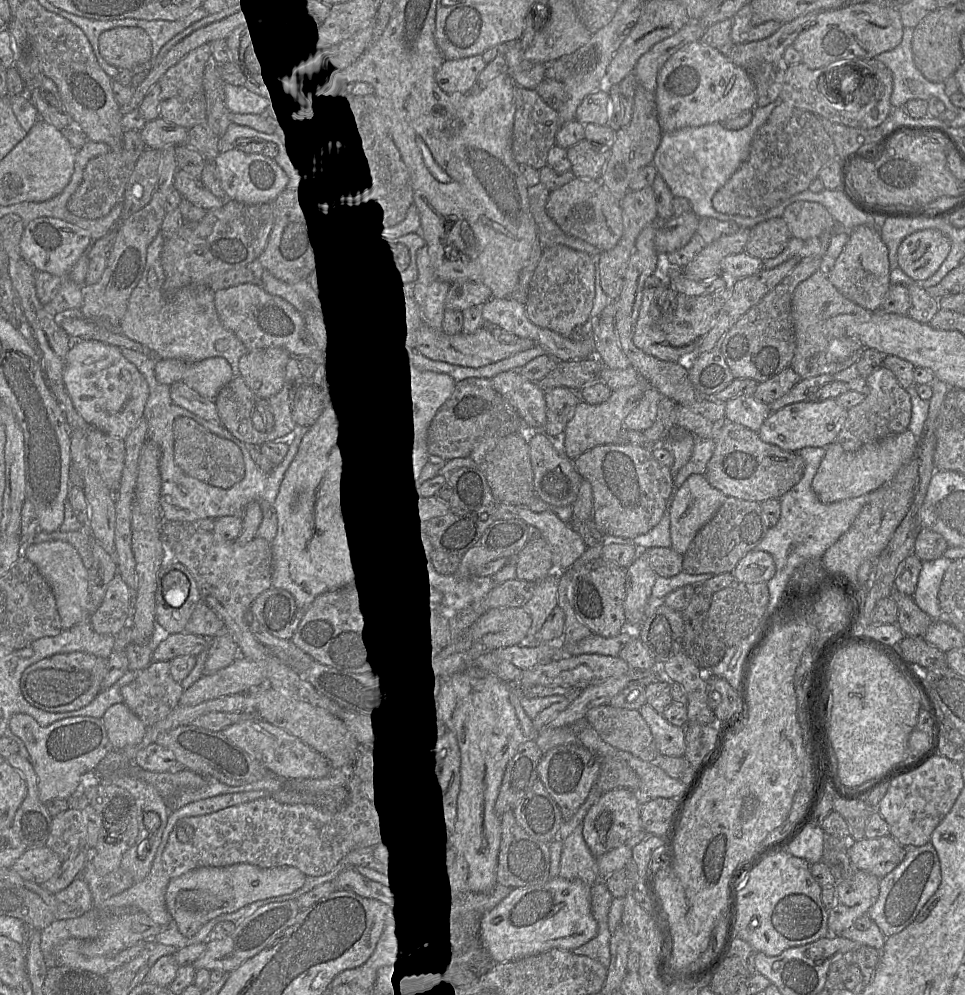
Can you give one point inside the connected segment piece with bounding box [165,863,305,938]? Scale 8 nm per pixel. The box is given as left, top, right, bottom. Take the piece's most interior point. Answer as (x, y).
(194, 898)

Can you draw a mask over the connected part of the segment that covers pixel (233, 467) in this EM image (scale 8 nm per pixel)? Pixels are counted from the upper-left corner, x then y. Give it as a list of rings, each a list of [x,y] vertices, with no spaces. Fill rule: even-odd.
[[[181,416],[176,419],[174,440],[175,463],[188,476],[221,488],[229,488],[244,478],[246,465],[239,446],[212,433],[192,418]]]

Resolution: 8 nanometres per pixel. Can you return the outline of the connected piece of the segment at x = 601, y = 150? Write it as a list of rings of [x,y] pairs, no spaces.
[[[584,138],[567,149],[571,163],[570,171],[576,178],[599,180],[610,155],[610,149]]]

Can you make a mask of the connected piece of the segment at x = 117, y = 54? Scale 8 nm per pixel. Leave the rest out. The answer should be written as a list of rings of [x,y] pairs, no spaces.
[[[117,26],[100,36],[100,49],[105,57],[121,69],[143,65],[151,60],[150,36],[139,26]]]

